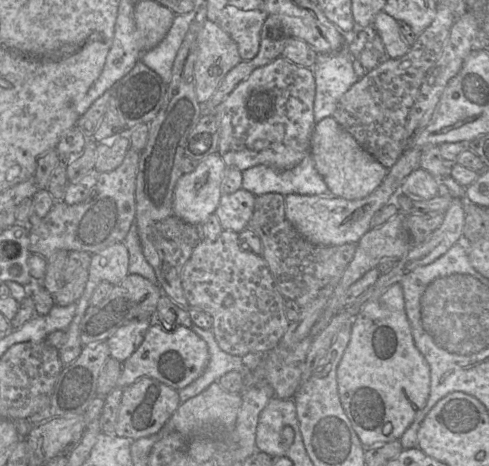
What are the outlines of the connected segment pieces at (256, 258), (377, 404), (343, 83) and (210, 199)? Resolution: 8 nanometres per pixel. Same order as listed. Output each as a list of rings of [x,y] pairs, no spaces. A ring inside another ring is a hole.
[[[223,230],[214,241],[201,239],[185,263],[181,279],[189,305],[208,313],[213,318],[211,331],[220,348],[226,353],[239,357],[249,353],[267,353],[278,345],[290,324],[284,311],[284,298],[277,290],[266,261],[262,255],[243,250],[235,232]],[[228,296],[233,298],[231,306],[224,305],[224,300]]]
[[[400,284],[392,285],[379,298],[365,304],[352,321],[350,340],[337,367],[337,385],[342,407],[365,448],[399,441],[407,428],[413,423],[417,413],[427,404],[431,387],[430,368],[421,352],[415,346],[411,326],[405,311],[404,294]]]
[[[347,47],[335,53],[318,54],[311,68],[316,93],[314,118],[316,123],[332,117],[340,98],[359,80],[353,67],[353,55]]]
[[[211,154],[197,163],[194,171],[183,174],[177,181],[172,198],[173,215],[187,224],[200,226],[214,214],[222,197],[221,184],[226,164],[219,154]]]

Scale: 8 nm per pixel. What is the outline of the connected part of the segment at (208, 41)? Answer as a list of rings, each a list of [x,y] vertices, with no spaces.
[[[209,20],[200,27],[196,42],[195,91],[198,102],[205,103],[213,96],[226,74],[242,59],[234,40]]]

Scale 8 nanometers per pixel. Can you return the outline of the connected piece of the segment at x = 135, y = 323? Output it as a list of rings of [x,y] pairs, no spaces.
[[[153,318],[136,319],[119,328],[106,342],[110,358],[124,362],[141,345]]]

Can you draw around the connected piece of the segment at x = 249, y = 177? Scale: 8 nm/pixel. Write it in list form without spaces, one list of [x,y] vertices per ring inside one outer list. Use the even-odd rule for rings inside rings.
[[[306,156],[297,166],[286,171],[256,165],[242,171],[242,189],[255,196],[267,193],[329,196],[325,181],[317,172],[313,159]]]

